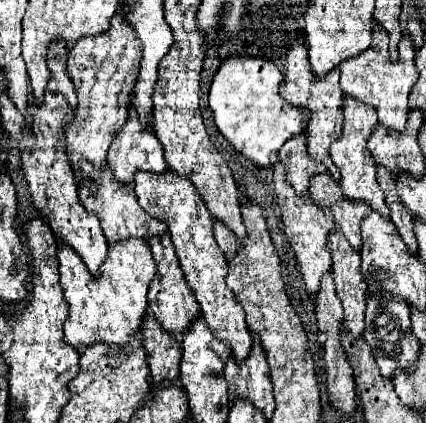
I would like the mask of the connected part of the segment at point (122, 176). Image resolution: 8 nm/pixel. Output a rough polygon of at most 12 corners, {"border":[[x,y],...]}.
{"border":[[131,111],[107,153],[121,183],[135,171],[163,173],[167,163],[151,123]]}

